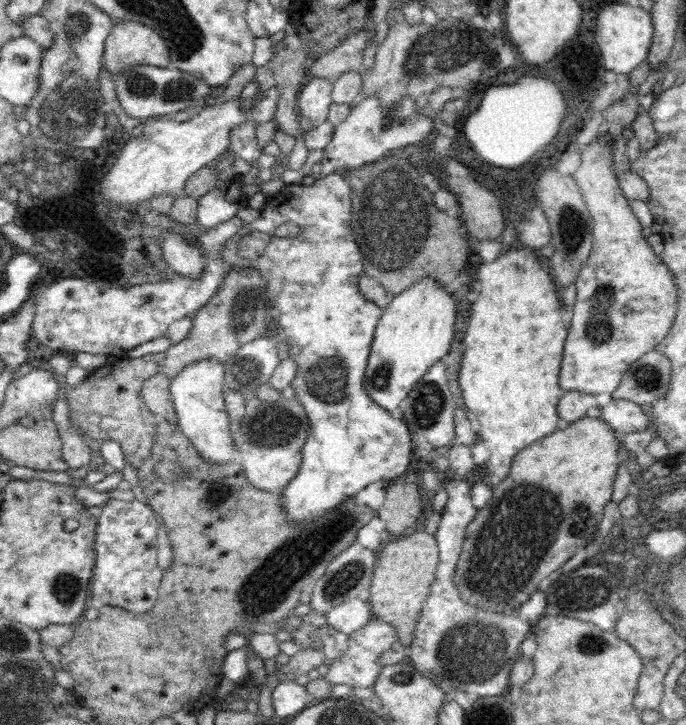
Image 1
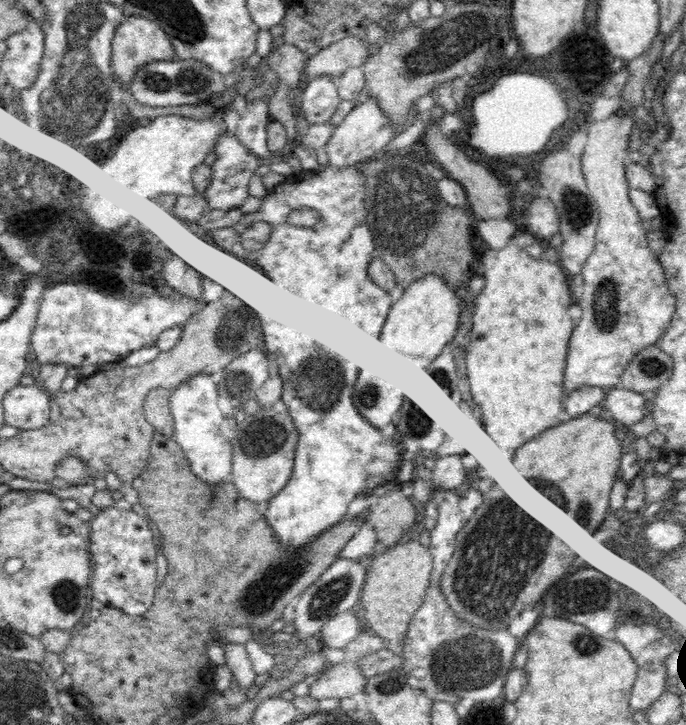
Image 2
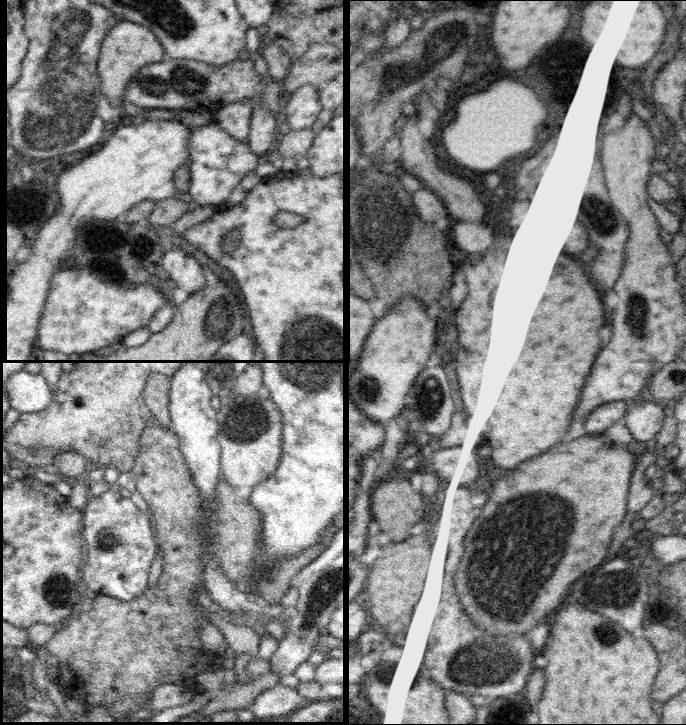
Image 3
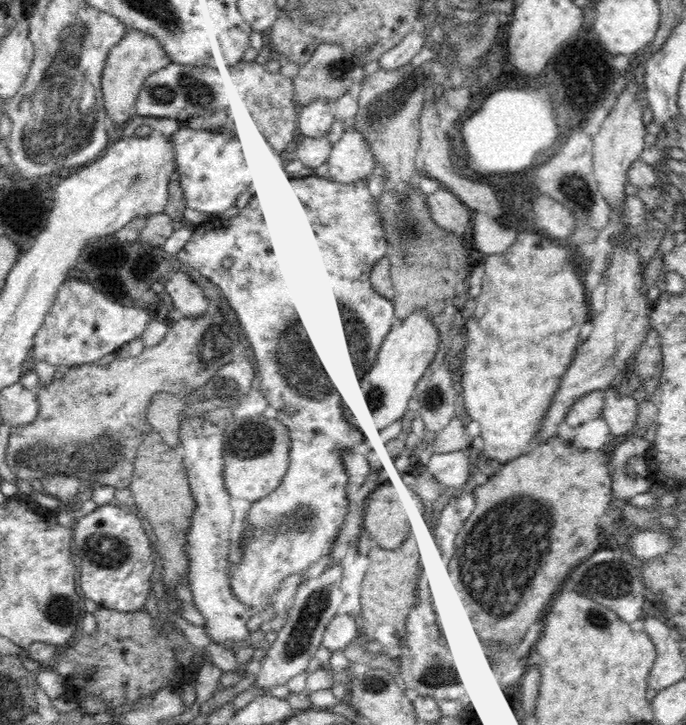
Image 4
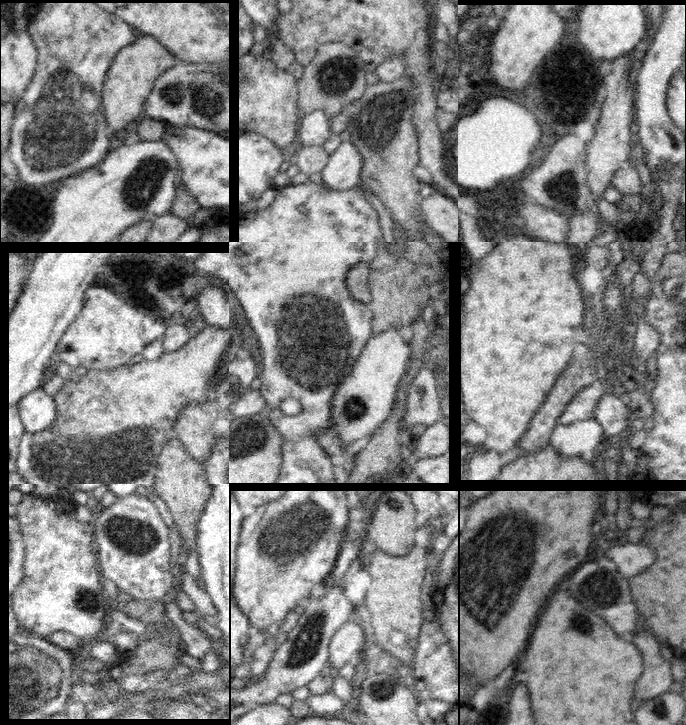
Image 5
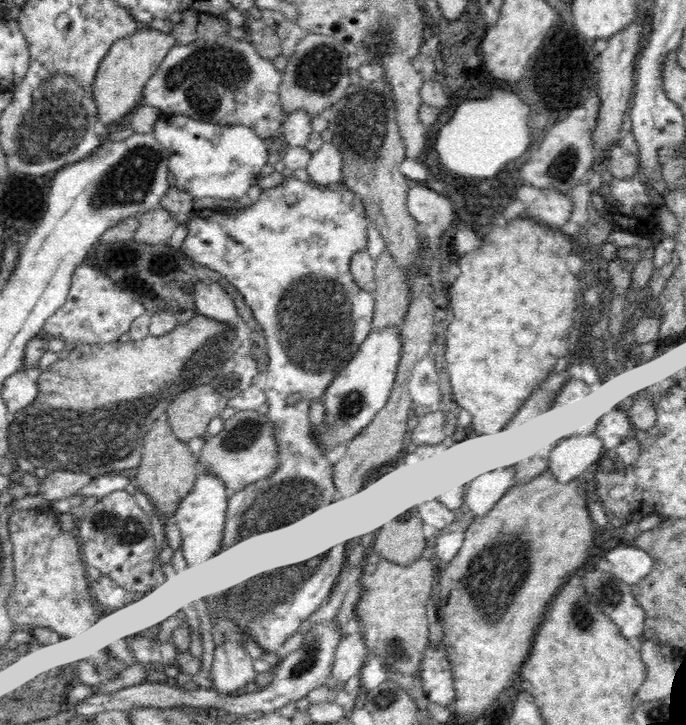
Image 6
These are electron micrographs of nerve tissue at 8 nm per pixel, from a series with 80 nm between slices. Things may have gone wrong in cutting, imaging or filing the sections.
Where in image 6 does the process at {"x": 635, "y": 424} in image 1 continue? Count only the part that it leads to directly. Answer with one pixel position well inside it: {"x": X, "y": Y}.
{"x": 615, "y": 428}

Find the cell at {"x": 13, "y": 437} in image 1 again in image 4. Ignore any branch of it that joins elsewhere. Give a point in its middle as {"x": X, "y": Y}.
{"x": 89, "y": 424}

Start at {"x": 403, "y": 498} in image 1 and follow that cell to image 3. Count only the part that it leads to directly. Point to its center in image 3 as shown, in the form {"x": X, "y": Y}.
{"x": 397, "y": 507}

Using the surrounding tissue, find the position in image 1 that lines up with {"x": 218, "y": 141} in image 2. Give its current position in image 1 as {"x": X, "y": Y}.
{"x": 212, "y": 149}

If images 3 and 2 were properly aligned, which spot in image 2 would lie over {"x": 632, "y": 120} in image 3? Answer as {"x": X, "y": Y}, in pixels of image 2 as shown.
{"x": 618, "y": 105}

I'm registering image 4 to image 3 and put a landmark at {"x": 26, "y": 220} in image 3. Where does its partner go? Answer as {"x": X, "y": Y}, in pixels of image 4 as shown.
{"x": 26, "y": 229}

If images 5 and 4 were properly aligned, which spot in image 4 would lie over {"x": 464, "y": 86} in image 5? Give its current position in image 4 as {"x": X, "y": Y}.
{"x": 476, "y": 77}

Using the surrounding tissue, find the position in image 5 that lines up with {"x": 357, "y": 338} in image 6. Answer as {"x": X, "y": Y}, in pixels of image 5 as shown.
{"x": 354, "y": 350}

